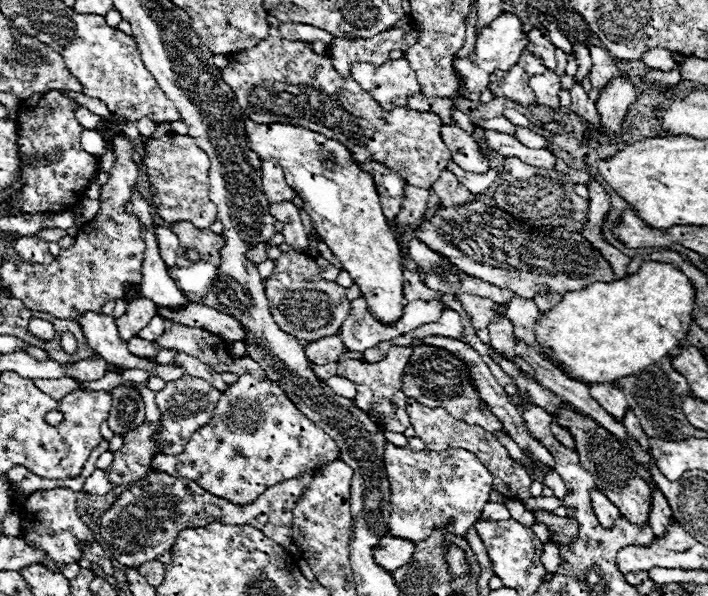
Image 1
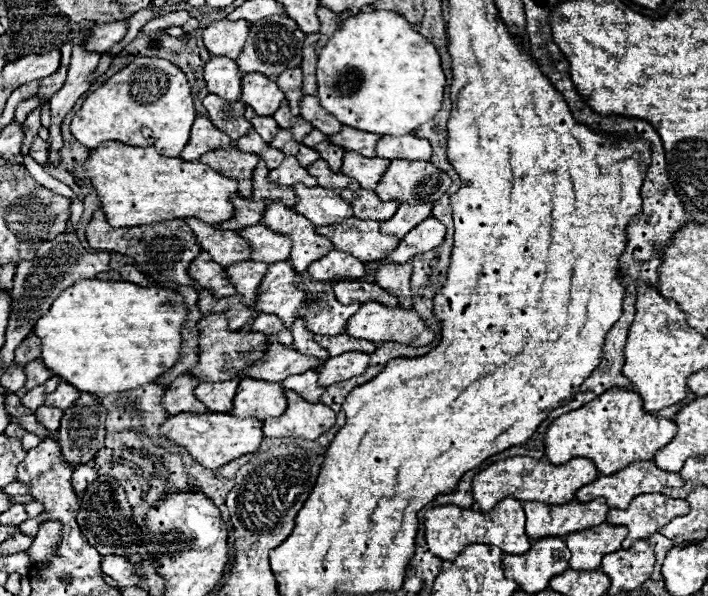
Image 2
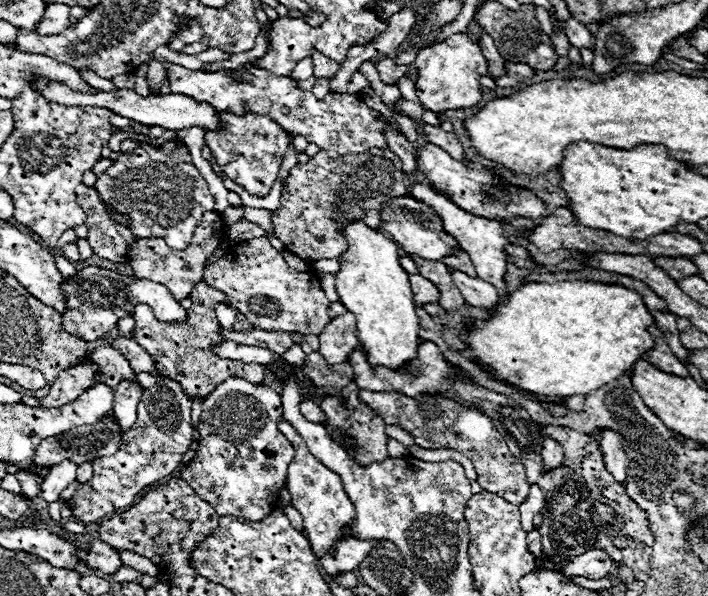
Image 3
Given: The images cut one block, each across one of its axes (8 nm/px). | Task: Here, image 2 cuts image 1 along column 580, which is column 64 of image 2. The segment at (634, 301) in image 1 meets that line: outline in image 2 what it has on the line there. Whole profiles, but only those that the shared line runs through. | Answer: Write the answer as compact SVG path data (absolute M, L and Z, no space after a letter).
M90 278L68 286L52 302L50 310L38 318L34 324L34 334L42 342L42 360L48 370L64 378L64 382L80 388L80 392L106 396L150 384L178 362L182 344L180 328L186 314L188 308L184 306L182 296L168 288L142 288L132 282L108 282Z

